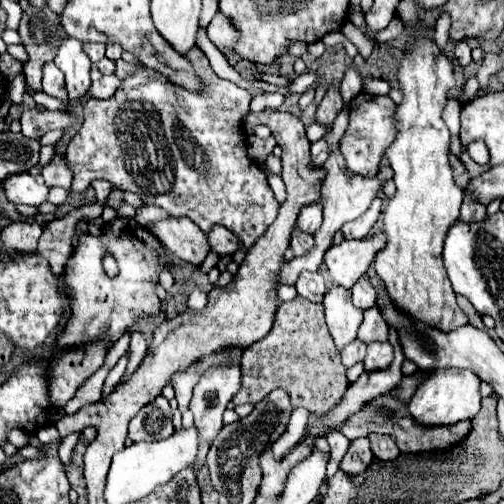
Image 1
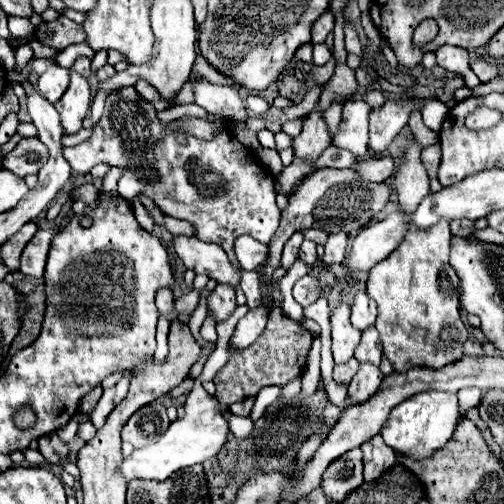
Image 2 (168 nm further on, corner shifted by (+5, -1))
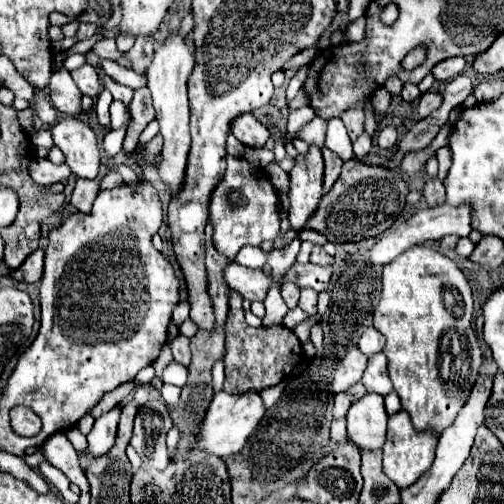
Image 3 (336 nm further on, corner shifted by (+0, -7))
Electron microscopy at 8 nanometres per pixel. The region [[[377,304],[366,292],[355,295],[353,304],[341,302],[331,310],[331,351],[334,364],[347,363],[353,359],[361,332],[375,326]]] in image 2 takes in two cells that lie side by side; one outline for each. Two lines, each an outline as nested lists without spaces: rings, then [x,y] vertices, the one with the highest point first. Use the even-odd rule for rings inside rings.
[[[366,292],[355,295],[353,304],[351,304],[351,322],[357,332],[364,332],[375,326],[377,319],[377,304],[370,299]]]
[[[341,302],[335,305],[330,321],[334,364],[347,363],[353,359],[356,346],[361,341],[361,332],[357,332],[351,322],[351,304]]]

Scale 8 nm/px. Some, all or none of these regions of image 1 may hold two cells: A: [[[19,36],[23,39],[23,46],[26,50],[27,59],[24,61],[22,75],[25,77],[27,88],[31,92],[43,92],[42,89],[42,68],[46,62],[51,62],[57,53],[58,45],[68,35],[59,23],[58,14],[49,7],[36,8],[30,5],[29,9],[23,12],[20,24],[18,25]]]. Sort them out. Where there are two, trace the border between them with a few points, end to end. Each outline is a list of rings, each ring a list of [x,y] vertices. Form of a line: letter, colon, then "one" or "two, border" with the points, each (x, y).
A: one

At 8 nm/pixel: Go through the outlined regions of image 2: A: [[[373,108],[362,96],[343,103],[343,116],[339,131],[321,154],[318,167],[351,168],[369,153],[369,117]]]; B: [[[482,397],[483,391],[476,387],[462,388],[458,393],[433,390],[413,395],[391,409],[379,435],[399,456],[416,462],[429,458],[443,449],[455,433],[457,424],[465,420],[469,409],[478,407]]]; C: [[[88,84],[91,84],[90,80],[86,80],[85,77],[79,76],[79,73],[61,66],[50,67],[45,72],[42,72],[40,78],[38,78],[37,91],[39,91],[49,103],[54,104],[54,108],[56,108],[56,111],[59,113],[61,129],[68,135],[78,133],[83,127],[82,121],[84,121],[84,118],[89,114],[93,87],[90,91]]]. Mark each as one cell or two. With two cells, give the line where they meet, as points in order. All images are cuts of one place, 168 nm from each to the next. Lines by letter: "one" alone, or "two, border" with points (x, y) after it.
A: two, border (331, 144), (347, 148), (359, 159)
B: two, border (455, 393), (458, 408), (456, 420), (458, 422)
C: two, border (70, 69), (69, 84), (61, 97), (53, 103)

